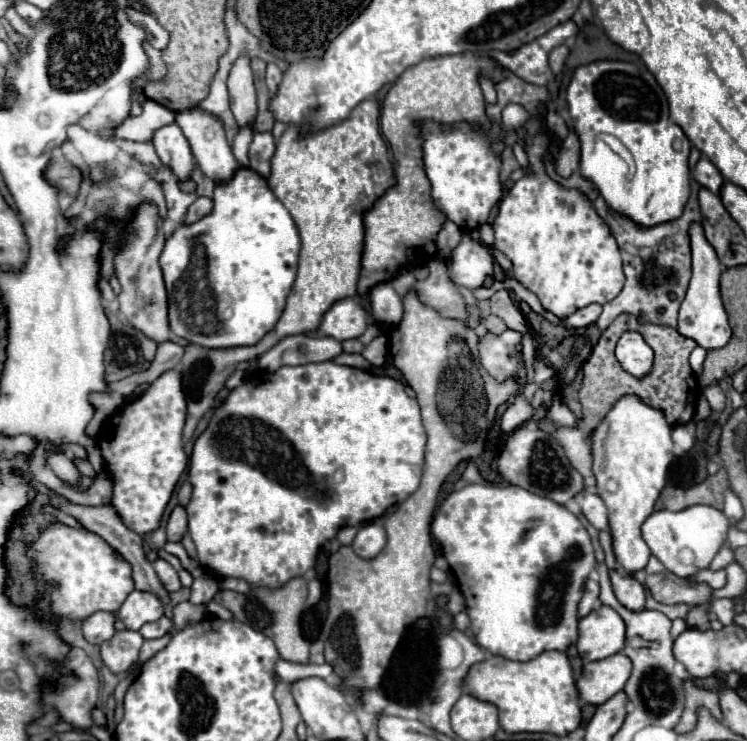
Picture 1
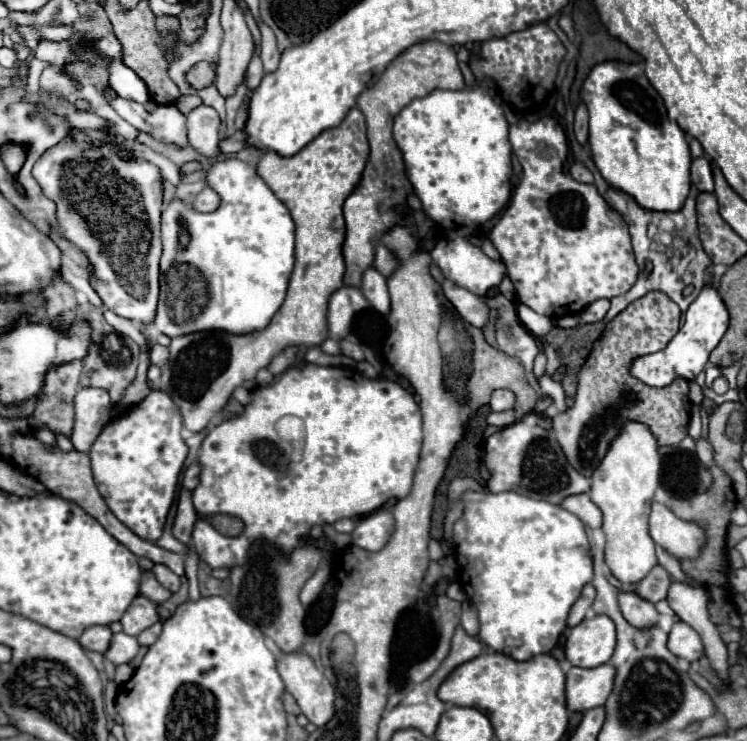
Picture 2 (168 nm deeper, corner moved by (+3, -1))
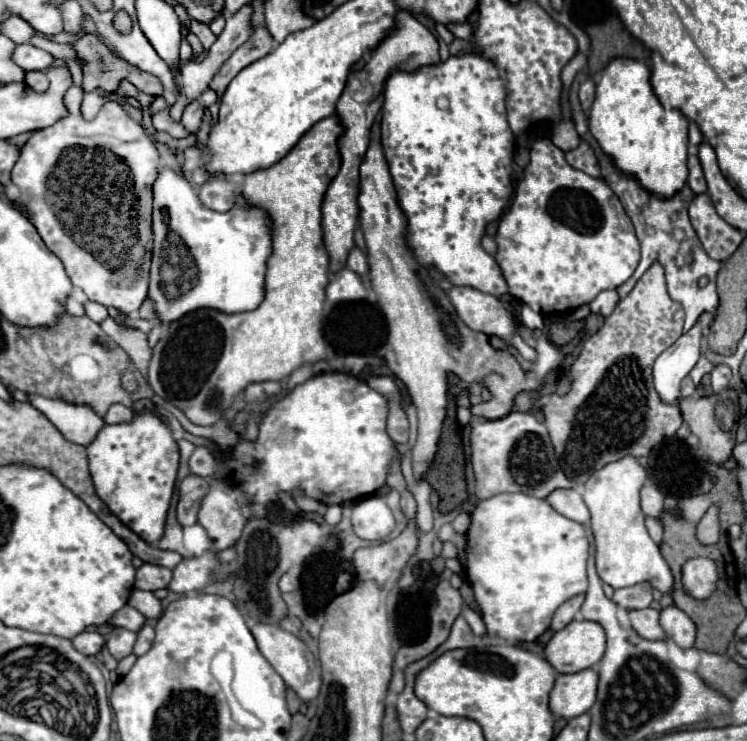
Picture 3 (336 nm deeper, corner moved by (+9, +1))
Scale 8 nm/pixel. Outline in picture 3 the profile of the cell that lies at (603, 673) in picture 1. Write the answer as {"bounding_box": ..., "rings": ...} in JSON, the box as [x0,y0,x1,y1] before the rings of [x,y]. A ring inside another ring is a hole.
{"bounding_box":[549,669,597,719],"rings":[[[585,669],[573,675],[557,675],[555,687],[549,697],[551,713],[573,719],[591,709],[597,693],[597,673]]]}

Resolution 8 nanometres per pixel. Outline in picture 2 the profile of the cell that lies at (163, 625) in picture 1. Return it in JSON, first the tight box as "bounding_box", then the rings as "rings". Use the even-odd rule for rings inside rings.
{"bounding_box":[137,623,161,647],"rings":[[[155,623],[155,625],[147,627],[145,631],[141,631],[141,633],[137,635],[137,639],[139,639],[141,645],[147,645],[147,647],[149,647],[149,645],[153,645],[153,643],[157,641],[159,633],[161,633],[161,623]]]}

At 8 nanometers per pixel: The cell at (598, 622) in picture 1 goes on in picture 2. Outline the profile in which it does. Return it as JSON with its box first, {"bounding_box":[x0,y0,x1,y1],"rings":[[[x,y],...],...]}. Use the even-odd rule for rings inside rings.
{"bounding_box":[565,615,615,667],"rings":[[[595,615],[569,629],[565,655],[571,665],[599,667],[615,651],[615,623],[609,617]]]}

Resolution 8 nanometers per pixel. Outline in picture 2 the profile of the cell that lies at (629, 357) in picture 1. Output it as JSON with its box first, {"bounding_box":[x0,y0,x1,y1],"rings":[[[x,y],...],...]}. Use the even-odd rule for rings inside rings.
{"bounding_box":[629,283,729,387],"rings":[[[707,283],[701,289],[701,293],[697,295],[697,299],[689,305],[689,309],[685,313],[685,323],[679,329],[679,333],[673,337],[673,341],[663,351],[657,351],[657,353],[633,359],[631,365],[629,365],[629,373],[635,379],[639,379],[639,381],[643,381],[645,385],[651,385],[651,387],[665,387],[675,377],[695,379],[699,375],[699,371],[705,369],[711,351],[723,339],[727,327],[729,327],[727,309],[725,309],[725,305],[723,305],[723,301],[721,301],[715,285]]]}

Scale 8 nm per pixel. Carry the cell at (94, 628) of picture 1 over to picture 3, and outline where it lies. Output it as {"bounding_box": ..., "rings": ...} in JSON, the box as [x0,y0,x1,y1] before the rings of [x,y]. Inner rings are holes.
{"bounding_box":[73,631,105,655],"rings":[[[83,631],[73,639],[73,647],[83,655],[95,655],[101,651],[103,645],[105,645],[105,639],[97,631]]]}

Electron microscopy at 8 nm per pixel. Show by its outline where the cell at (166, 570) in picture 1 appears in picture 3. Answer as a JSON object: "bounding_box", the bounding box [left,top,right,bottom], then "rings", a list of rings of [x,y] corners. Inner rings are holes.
{"bounding_box":[135,563,171,591],"rings":[[[143,563],[143,565],[137,569],[135,589],[143,589],[143,591],[165,589],[165,587],[169,585],[169,579],[171,579],[171,569],[161,567],[161,565]]]}

